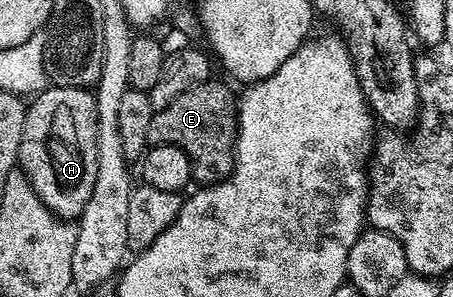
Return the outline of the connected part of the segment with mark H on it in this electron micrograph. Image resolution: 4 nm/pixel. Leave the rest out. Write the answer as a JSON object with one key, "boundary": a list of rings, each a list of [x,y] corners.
{"boundary":[[[47,85],[45,89],[27,105],[24,132],[20,136],[20,148],[18,149],[18,166],[26,173],[26,178],[32,184],[36,196],[40,196],[40,200],[47,208],[54,214],[57,214],[59,218],[77,220],[81,216],[85,204],[88,203],[88,198],[92,194],[97,174],[97,100],[95,98],[95,91],[85,86]]]}

